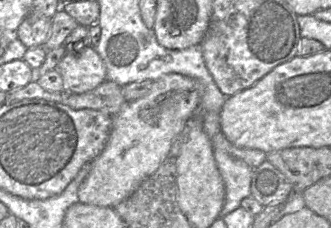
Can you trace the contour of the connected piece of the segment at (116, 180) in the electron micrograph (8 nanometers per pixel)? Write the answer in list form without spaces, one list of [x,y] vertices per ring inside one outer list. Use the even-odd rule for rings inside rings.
[[[169,73],[153,81],[146,96],[126,102],[112,117],[111,131],[103,151],[90,163],[90,173],[78,189],[79,201],[115,208],[131,196],[158,169],[186,122],[199,112],[201,95],[198,80]]]

